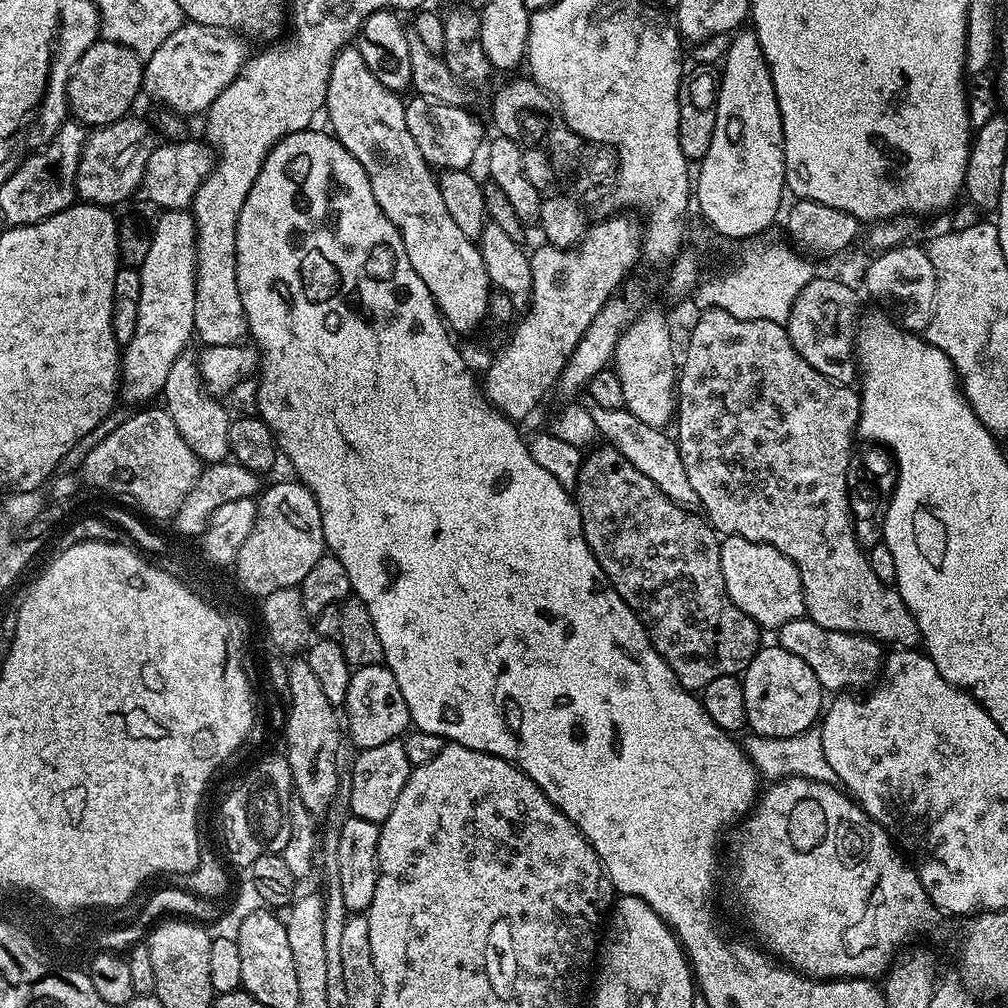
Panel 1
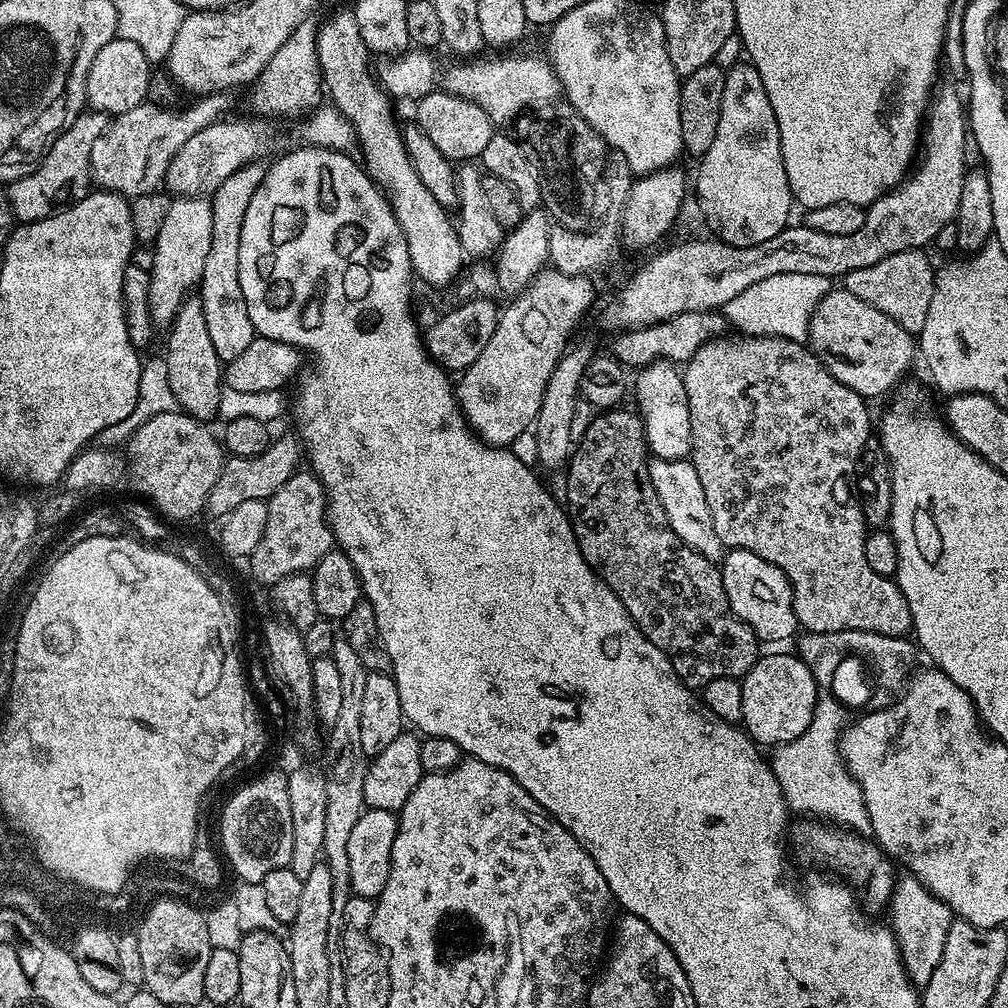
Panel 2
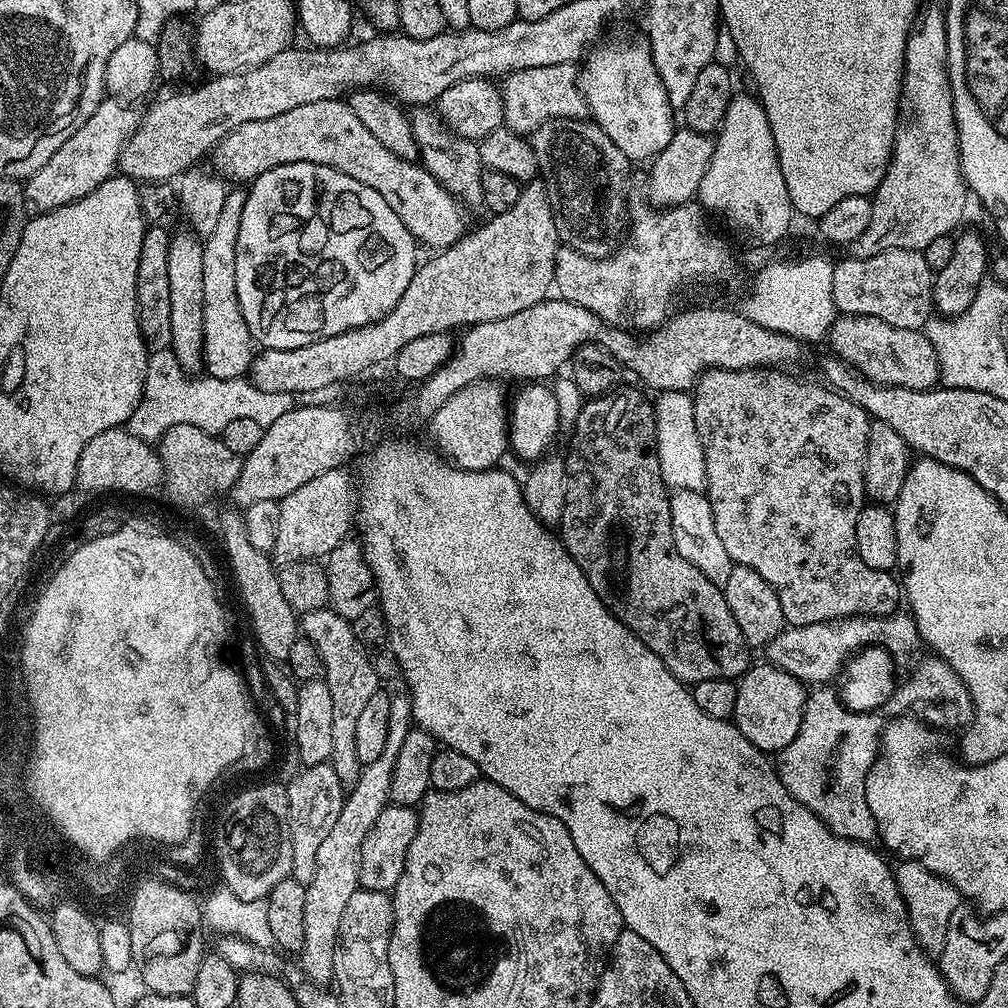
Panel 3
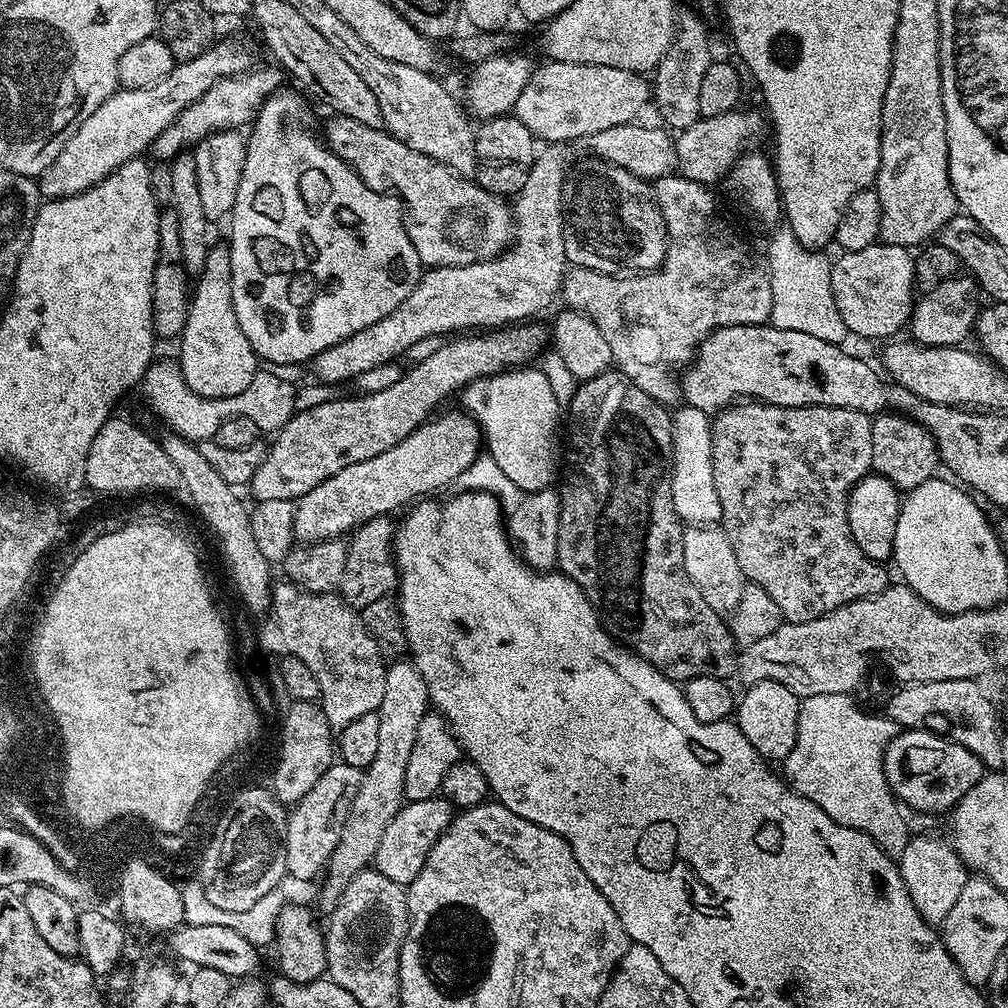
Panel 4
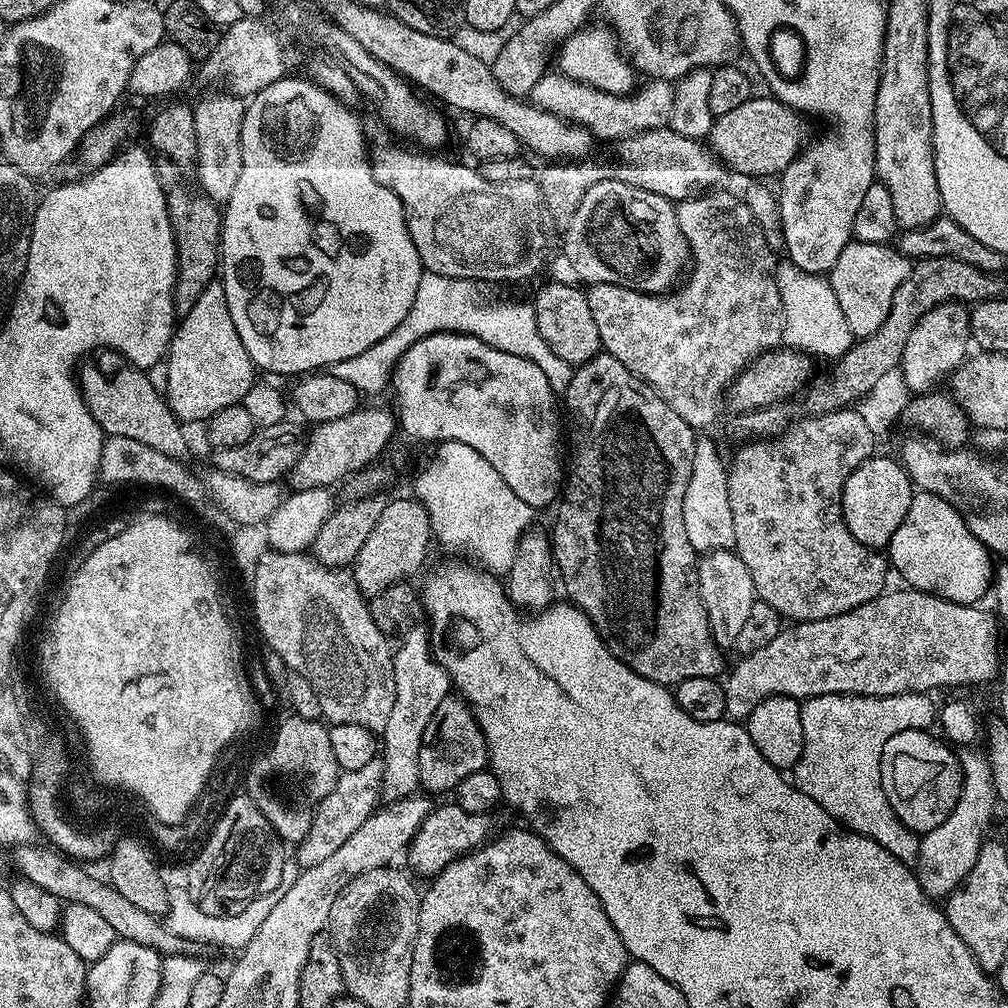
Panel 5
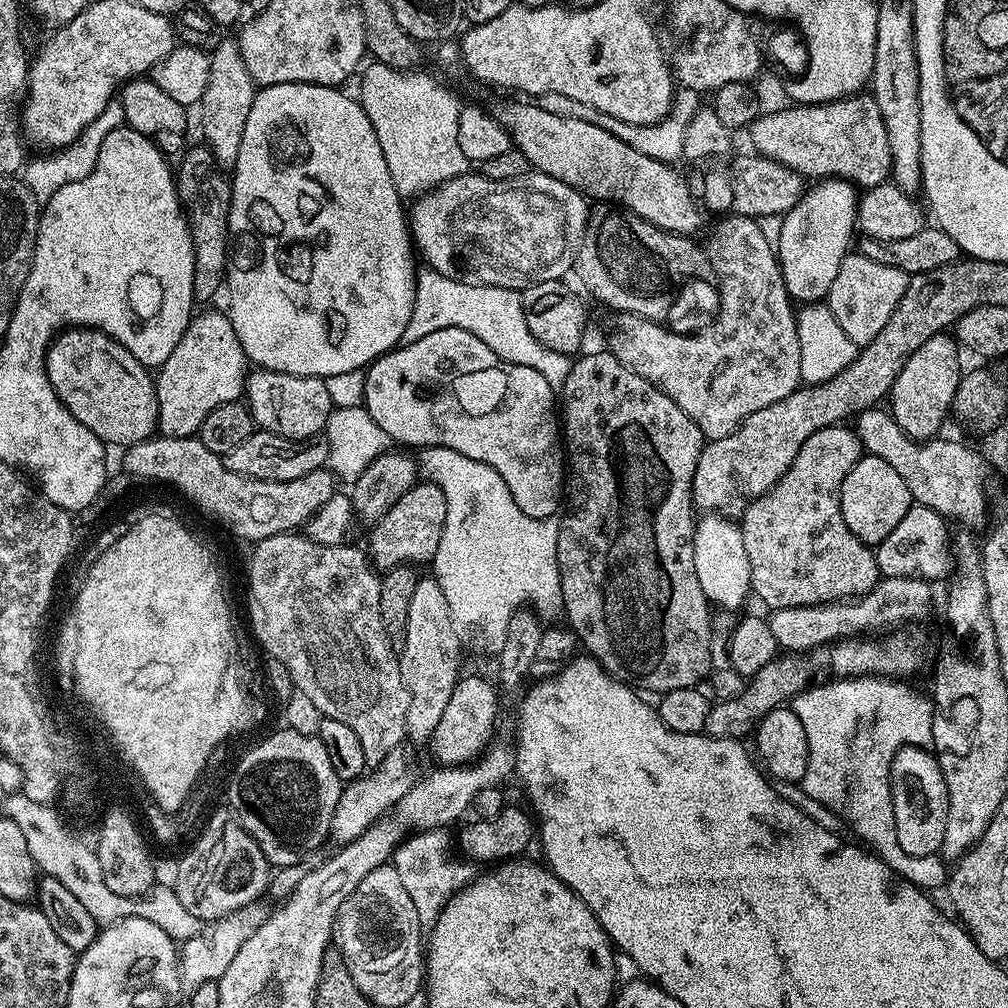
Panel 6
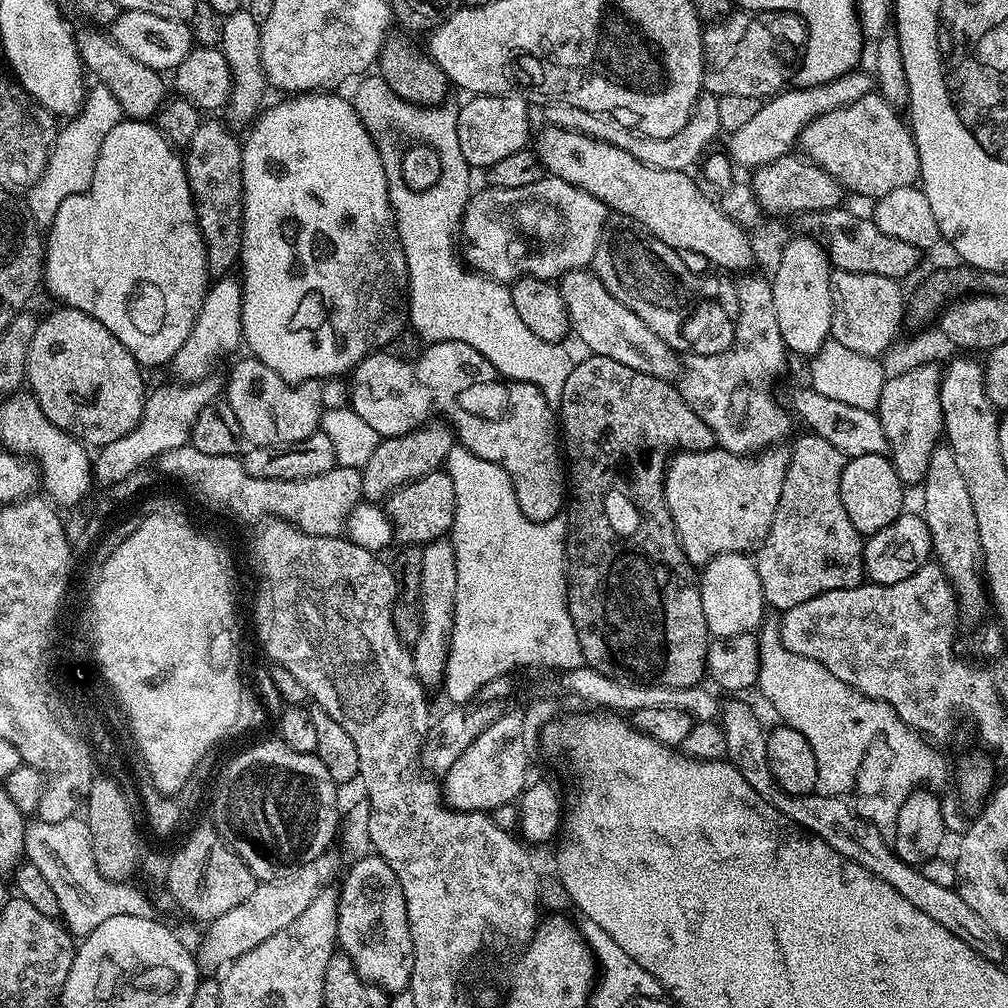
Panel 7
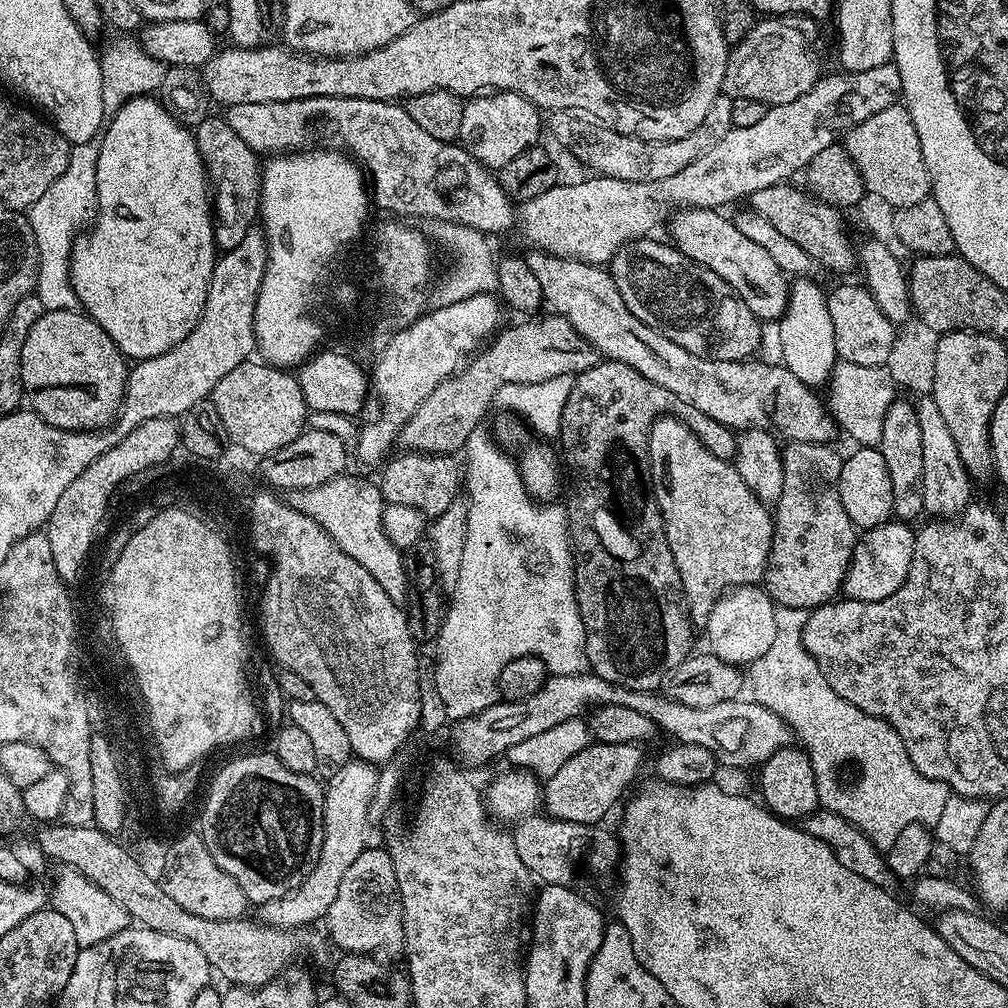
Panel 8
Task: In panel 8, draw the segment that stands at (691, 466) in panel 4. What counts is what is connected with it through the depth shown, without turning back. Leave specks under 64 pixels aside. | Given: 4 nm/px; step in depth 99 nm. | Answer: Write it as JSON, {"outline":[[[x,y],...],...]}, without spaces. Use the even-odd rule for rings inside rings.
{"outline":[[[746,584],[743,588],[733,588],[724,593],[710,610],[706,621],[708,628],[707,647],[722,662],[737,666],[750,666],[766,649],[774,643],[774,614],[777,605],[763,587]]]}

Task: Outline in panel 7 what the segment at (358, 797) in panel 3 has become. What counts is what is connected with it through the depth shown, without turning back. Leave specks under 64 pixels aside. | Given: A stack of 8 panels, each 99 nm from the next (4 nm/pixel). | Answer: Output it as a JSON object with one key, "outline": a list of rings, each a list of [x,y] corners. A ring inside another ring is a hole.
{"outline":[[[441,538],[423,545],[422,582],[420,583],[420,633],[418,642],[411,645],[412,661],[418,678],[425,689],[439,689],[444,682],[446,658],[452,641],[454,630],[454,602],[458,574],[456,570],[456,555],[451,539]]]}

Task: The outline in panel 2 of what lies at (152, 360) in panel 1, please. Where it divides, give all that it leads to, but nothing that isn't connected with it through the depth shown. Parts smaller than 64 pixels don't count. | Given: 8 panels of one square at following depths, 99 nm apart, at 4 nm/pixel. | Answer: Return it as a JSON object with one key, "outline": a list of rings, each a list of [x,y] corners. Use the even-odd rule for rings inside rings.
{"outline":[[[176,196],[170,211],[162,222],[155,245],[154,270],[150,280],[150,314],[157,329],[171,325],[178,314],[178,306],[186,297],[193,295],[206,267],[206,254],[210,254],[210,238],[214,234],[214,214],[211,199],[202,196]]]}

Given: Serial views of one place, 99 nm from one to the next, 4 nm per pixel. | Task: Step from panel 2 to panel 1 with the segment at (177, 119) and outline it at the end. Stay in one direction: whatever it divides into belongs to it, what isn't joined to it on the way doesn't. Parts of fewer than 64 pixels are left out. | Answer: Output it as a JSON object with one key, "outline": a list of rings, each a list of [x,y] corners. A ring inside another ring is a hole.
{"outline":[[[129,114],[122,120],[115,120],[103,126],[96,126],[87,133],[84,141],[84,149],[78,162],[76,171],[76,195],[81,201],[98,204],[101,206],[113,206],[137,195],[142,174],[146,170],[146,162],[150,158],[152,149],[156,147],[158,140],[153,129],[144,120],[135,120],[135,115]]]}

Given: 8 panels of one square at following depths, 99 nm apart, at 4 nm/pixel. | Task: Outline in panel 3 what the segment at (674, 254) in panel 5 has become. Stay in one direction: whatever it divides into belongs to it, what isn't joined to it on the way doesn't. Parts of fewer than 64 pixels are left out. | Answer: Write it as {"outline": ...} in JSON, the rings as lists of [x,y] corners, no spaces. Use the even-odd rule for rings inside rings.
{"outline":[[[581,118],[579,120],[548,120],[542,126],[538,126],[530,134],[532,149],[538,158],[538,166],[540,167],[539,175],[542,177],[545,184],[548,185],[548,197],[550,198],[550,206],[552,211],[556,213],[556,235],[567,247],[578,250],[587,256],[593,256],[596,260],[600,260],[604,256],[610,256],[616,251],[622,240],[622,232],[620,236],[620,223],[625,223],[626,204],[624,208],[624,195],[628,192],[628,168],[630,161],[626,158],[626,154],[622,154],[622,150],[618,150],[618,146],[614,146],[614,142],[610,142],[610,138],[604,133],[603,128],[598,127],[591,119]]]}

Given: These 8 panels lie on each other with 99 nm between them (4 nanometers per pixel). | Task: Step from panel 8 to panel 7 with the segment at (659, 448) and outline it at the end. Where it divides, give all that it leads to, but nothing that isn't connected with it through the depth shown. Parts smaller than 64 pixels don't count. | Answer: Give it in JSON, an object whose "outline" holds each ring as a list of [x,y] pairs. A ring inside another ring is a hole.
{"outline":[[[773,446],[763,454],[739,456],[722,447],[705,452],[677,451],[664,471],[664,497],[670,510],[676,537],[686,558],[694,566],[703,566],[727,552],[751,553],[763,544],[788,469],[787,451]]]}

